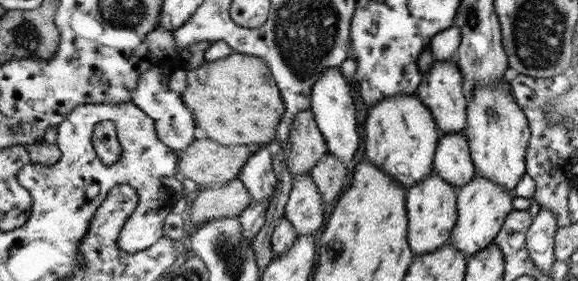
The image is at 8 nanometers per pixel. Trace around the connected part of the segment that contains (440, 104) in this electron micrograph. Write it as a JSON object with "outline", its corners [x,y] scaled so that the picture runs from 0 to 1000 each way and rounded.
{"outline":[[[753,217],[718,331],[740,377],[754,448],[772,480],[803,470],[803,270],[785,217]]]}

